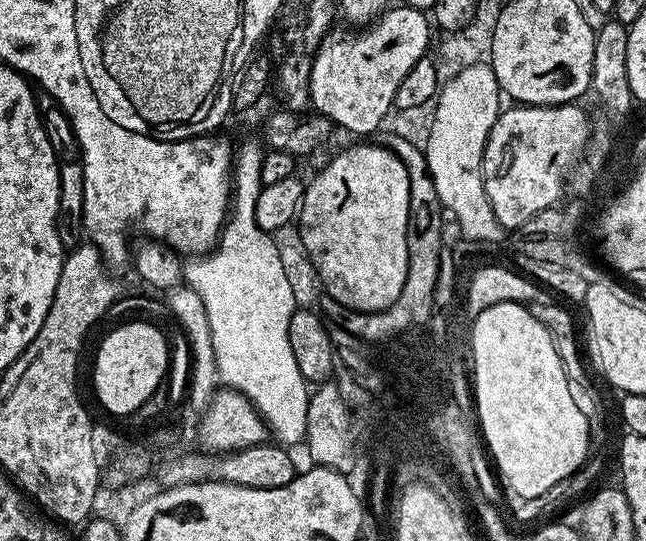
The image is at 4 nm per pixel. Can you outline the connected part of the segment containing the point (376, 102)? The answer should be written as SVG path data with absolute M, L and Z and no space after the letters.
M392 6L381 12L363 30L357 31L360 32L357 36L343 36L336 30L329 31L313 58L310 70L311 107L319 115L331 120L335 127L344 127L355 132L357 137L367 137L364 136L367 132L375 133L382 116L394 108L398 86L402 86L402 78L410 74L410 70L419 60L425 59L427 52L424 51L428 48L428 24L430 28L429 17L421 9Z

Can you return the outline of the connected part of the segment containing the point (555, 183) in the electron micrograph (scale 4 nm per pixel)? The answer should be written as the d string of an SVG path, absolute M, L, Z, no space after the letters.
M573 102L571 104L516 104L515 106L505 107L499 118L494 122L494 126L488 135L488 141L484 147L484 161L480 169L484 175L484 189L486 190L486 198L490 202L490 206L494 210L494 214L498 218L498 222L502 222L502 226L506 230L518 230L530 218L534 218L534 214L538 214L542 210L553 207L557 203L556 199L561 199L562 180L566 177L567 171L570 170L573 164L584 148L584 143L587 140L589 113L580 109L579 103Z

